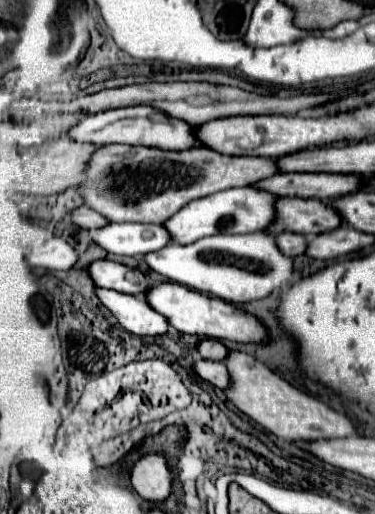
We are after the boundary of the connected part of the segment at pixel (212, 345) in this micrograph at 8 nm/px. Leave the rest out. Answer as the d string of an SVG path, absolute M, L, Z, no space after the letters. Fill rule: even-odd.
M203 340L199 342L197 350L205 360L219 360L219 362L225 360L229 354L229 350L219 340Z

